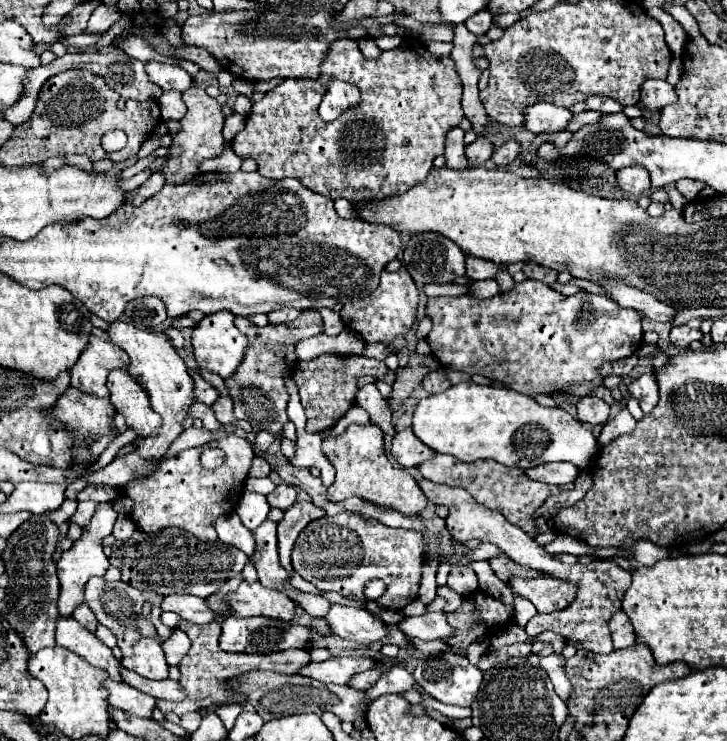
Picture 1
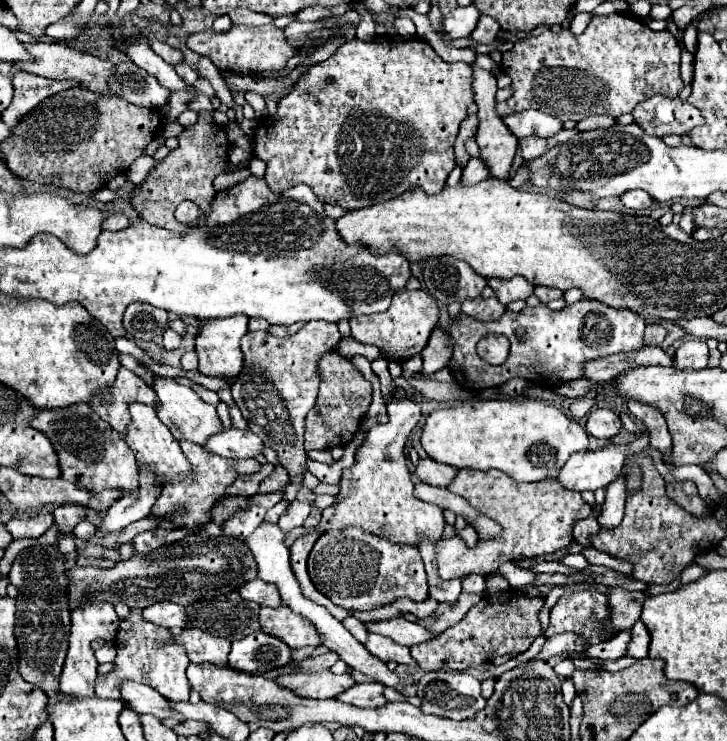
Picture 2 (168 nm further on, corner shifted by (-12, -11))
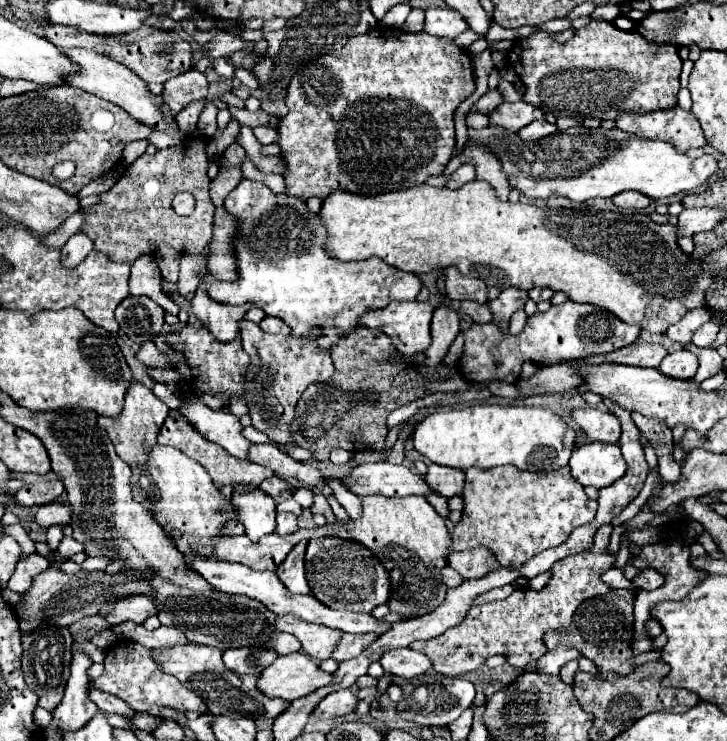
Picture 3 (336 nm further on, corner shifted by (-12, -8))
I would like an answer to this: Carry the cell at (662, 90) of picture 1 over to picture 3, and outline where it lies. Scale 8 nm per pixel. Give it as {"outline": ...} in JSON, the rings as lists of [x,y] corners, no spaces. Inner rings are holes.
{"outline":[[[680,106],[672,110],[658,110],[648,114],[624,114],[618,116],[614,124],[616,124],[614,128],[620,128],[628,134],[646,140],[664,140],[682,154],[688,148],[706,146],[706,138],[700,128],[700,122],[692,112],[686,112]]]}

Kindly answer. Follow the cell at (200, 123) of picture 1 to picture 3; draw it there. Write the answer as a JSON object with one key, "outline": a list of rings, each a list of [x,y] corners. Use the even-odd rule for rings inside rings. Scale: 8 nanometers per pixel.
{"outline":[[[188,138],[180,146],[158,150],[154,156],[142,154],[108,192],[100,194],[98,204],[80,208],[86,214],[80,232],[94,242],[94,250],[126,264],[132,264],[144,254],[154,256],[158,244],[168,244],[180,254],[202,254],[212,240],[214,218],[214,204],[208,194],[206,140],[208,138]],[[176,192],[190,192],[196,198],[192,216],[174,214],[172,198]]]}

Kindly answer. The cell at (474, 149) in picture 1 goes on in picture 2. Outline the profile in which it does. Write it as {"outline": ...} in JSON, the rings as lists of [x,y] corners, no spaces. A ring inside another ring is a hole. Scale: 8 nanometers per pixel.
{"outline":[[[472,157],[468,161],[468,165],[464,167],[462,171],[462,183],[466,185],[474,185],[474,183],[480,183],[484,179],[488,179],[488,167],[484,167],[484,161],[480,157]]]}

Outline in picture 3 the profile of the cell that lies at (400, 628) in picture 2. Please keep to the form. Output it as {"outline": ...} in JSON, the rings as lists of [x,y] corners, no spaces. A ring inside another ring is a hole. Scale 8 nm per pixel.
{"outline":[[[196,558],[192,562],[192,568],[202,574],[206,578],[206,582],[210,582],[216,590],[226,592],[226,594],[244,594],[250,596],[254,600],[260,600],[266,608],[270,608],[276,614],[294,614],[306,622],[314,622],[314,624],[324,624],[330,628],[336,628],[340,632],[354,632],[354,634],[364,634],[364,632],[386,632],[390,628],[390,624],[382,624],[380,620],[376,620],[370,614],[356,614],[356,612],[348,612],[348,610],[332,610],[324,604],[320,604],[314,596],[304,596],[304,594],[292,594],[276,576],[276,572],[258,572],[252,570],[244,564],[232,564],[232,562],[224,562],[224,560],[210,560],[210,558]]]}

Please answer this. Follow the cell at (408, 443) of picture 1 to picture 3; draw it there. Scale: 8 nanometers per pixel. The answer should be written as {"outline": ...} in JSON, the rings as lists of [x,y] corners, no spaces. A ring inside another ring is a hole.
{"outline":[[[430,464],[424,480],[436,494],[440,494],[444,498],[460,496],[464,490],[464,472],[462,470],[452,470],[446,466]]]}

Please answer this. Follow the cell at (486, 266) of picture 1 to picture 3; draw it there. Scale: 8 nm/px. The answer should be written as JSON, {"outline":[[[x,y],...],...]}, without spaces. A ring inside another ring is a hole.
{"outline":[[[506,288],[502,290],[502,294],[496,300],[488,302],[488,308],[492,312],[492,322],[498,324],[504,332],[508,332],[508,324],[510,318],[516,310],[522,310],[524,304],[528,300],[528,292],[520,290],[520,288]]]}

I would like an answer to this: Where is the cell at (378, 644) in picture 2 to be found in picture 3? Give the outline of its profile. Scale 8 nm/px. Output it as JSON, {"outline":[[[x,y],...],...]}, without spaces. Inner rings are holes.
{"outline":[[[398,648],[398,650],[384,652],[384,656],[380,658],[380,664],[386,672],[406,678],[406,680],[416,678],[432,668],[432,660],[428,660],[426,654],[414,652],[410,648]]]}

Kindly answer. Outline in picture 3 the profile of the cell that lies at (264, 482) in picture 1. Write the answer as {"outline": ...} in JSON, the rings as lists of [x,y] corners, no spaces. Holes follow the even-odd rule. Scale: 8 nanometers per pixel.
{"outline":[[[298,488],[294,494],[294,500],[302,506],[302,508],[310,508],[314,504],[314,492],[310,488]]]}

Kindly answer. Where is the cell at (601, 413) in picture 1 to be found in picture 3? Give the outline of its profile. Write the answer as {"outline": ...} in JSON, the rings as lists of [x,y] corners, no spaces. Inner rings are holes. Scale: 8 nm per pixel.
{"outline":[[[578,408],[570,414],[576,426],[584,432],[588,442],[610,442],[616,444],[620,438],[620,422],[614,414],[598,408]]]}

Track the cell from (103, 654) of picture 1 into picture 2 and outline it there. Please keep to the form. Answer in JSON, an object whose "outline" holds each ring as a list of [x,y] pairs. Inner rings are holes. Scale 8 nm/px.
{"outline":[[[124,681],[124,683],[120,683],[120,693],[122,693],[122,699],[126,701],[126,705],[136,713],[150,713],[158,719],[166,719],[166,717],[184,719],[182,715],[178,715],[176,711],[172,711],[168,707],[166,699],[158,691],[154,691],[148,685]]]}

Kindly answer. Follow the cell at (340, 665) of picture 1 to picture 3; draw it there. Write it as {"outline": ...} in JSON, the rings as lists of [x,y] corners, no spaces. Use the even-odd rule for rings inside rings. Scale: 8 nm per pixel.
{"outline":[[[300,652],[276,658],[260,674],[260,690],[264,696],[284,698],[288,702],[308,696],[310,692],[330,682],[332,674],[322,672],[312,658]]]}

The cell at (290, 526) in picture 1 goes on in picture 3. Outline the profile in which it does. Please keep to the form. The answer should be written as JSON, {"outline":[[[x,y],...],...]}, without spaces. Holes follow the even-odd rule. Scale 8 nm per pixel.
{"outline":[[[300,540],[292,552],[286,556],[284,564],[276,570],[280,576],[280,582],[294,594],[310,594],[306,574],[304,574],[304,554],[306,554],[306,544],[308,540]]]}

